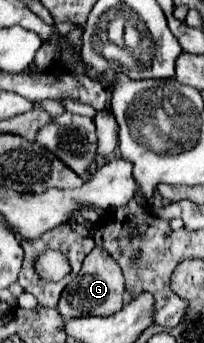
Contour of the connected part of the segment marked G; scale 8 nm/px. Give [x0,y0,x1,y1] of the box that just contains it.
[56,246,124,320]

